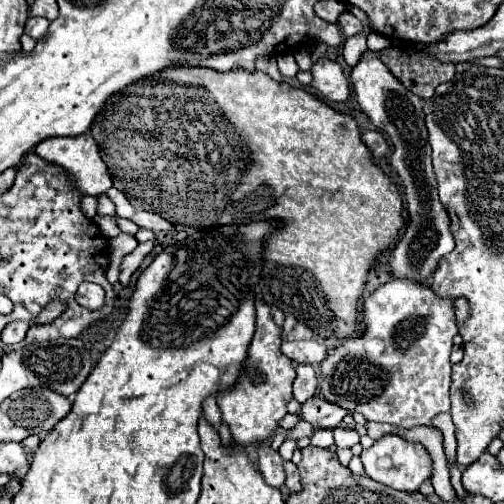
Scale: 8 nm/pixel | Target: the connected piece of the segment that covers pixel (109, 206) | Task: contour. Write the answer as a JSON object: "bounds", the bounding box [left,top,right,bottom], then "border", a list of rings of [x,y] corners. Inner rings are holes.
{"bounds":[97,193,115,215],"border":[[[105,193],[97,197],[97,215],[115,215],[115,205]]]}

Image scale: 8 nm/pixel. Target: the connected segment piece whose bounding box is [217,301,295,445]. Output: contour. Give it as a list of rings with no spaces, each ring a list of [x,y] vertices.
[[[263,301],[255,303],[257,321],[255,335],[247,349],[247,365],[243,365],[243,377],[235,389],[225,389],[217,395],[217,403],[223,411],[223,421],[227,421],[233,441],[239,445],[261,443],[275,433],[279,421],[287,415],[287,401],[291,399],[291,385],[295,379],[295,367],[289,357],[281,353],[281,329],[271,317],[271,307]]]

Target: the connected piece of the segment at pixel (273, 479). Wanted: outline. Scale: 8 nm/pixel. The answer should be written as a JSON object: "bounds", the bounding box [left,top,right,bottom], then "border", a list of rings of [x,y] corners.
{"bounds":[259,443,285,489],"border":[[[263,443],[259,447],[259,471],[263,473],[267,485],[281,489],[285,485],[285,471],[283,471],[283,459],[277,451],[271,449],[269,443]]]}

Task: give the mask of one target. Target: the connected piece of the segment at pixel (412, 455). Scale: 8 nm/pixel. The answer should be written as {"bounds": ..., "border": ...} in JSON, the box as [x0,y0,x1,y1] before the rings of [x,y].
{"bounds":[361,435,433,491],"border":[[[385,435],[379,441],[375,441],[375,445],[371,449],[365,449],[361,453],[361,461],[363,461],[365,473],[371,479],[375,479],[387,487],[393,487],[397,491],[417,491],[419,485],[425,479],[429,479],[433,473],[433,465],[431,465],[431,457],[429,457],[427,449],[419,443],[405,441],[397,435]]]}

